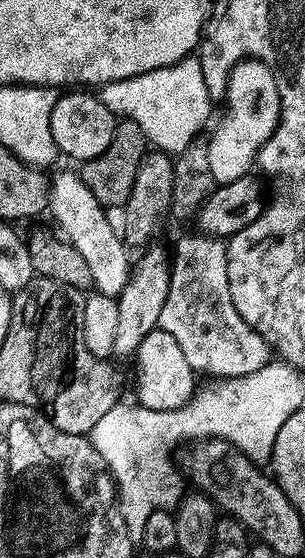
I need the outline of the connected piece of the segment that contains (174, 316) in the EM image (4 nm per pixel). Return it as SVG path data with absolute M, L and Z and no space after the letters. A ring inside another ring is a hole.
M200 234L184 236L172 250L168 296L158 327L178 341L194 371L222 379L244 377L262 369L272 359L272 350L260 335L244 323L232 303L228 287L228 246L218 238Z

